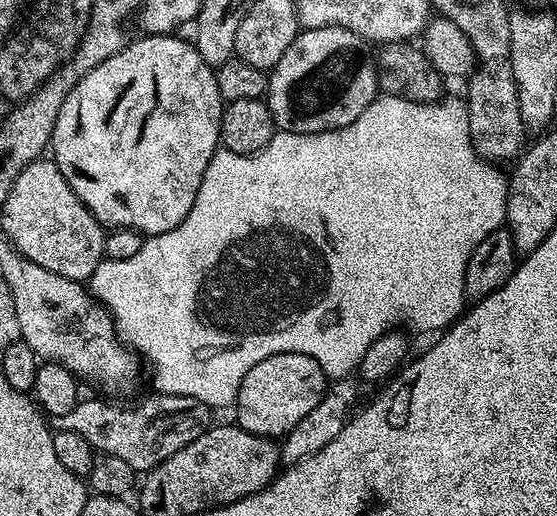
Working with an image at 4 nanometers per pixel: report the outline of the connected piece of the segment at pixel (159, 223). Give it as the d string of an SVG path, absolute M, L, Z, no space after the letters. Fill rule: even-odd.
M145 35L142 38L142 41L130 40L117 54L99 63L89 74L79 79L78 85L67 95L62 109L58 112L58 121L54 125L51 160L59 167L59 171L63 171L63 179L67 179L75 195L79 195L79 199L89 208L91 215L95 215L101 226L109 229L134 229L154 237L179 227L179 223L187 219L195 203L195 195L199 195L199 183L203 183L207 163L211 163L221 145L223 102L219 95L214 66L203 63L203 55L199 55L199 51L188 40L180 41L177 35Z

